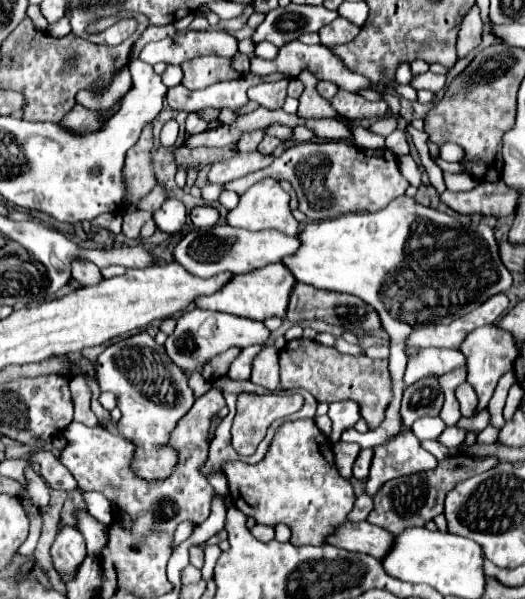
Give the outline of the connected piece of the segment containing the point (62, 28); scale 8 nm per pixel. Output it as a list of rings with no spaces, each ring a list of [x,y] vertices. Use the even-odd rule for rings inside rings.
[[[61,18],[59,22],[49,24],[49,28],[47,28],[47,34],[53,36],[53,38],[63,38],[63,36],[67,36],[69,32],[71,32],[71,26],[69,26],[69,20],[67,20],[67,18]]]

